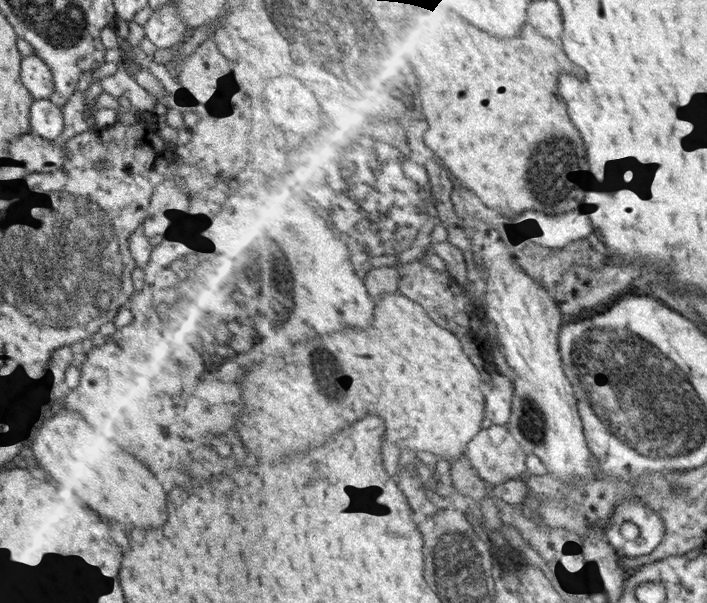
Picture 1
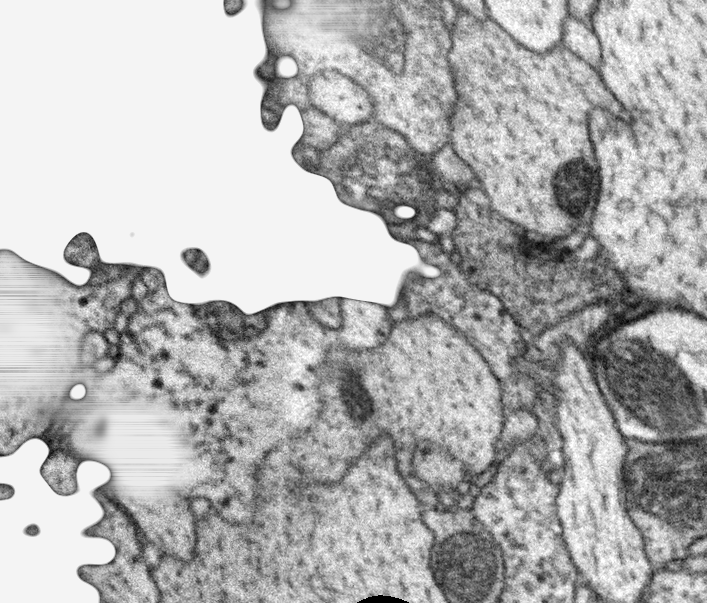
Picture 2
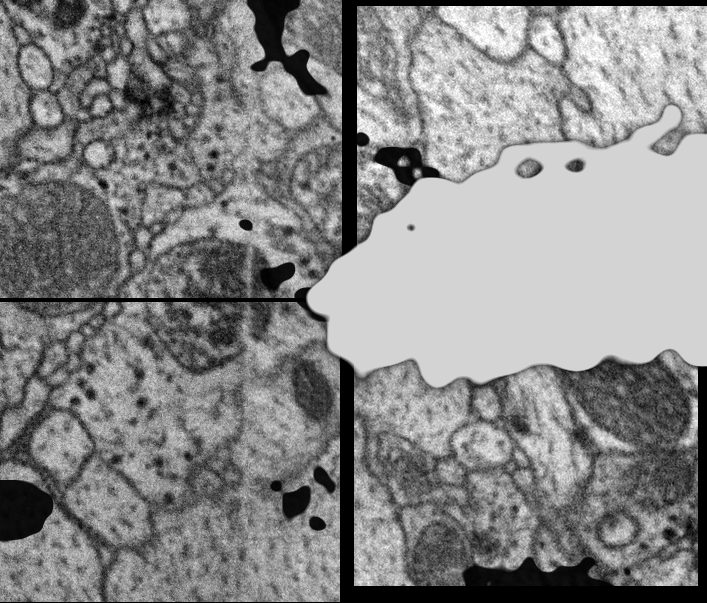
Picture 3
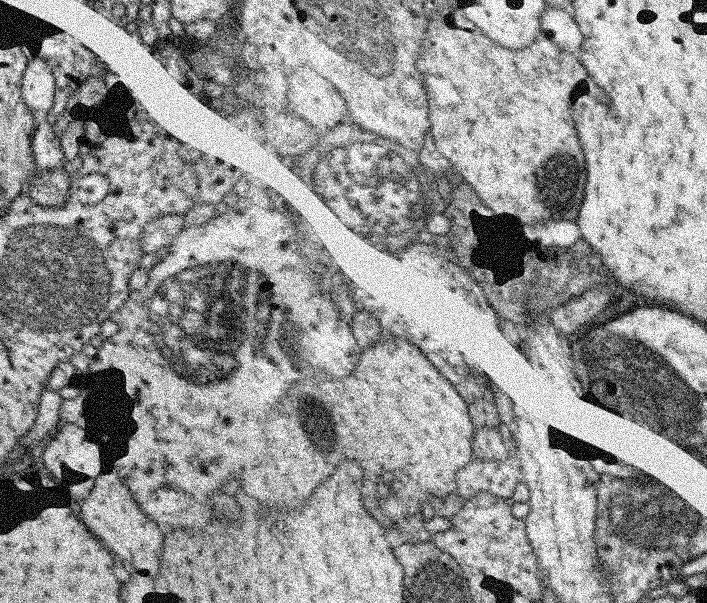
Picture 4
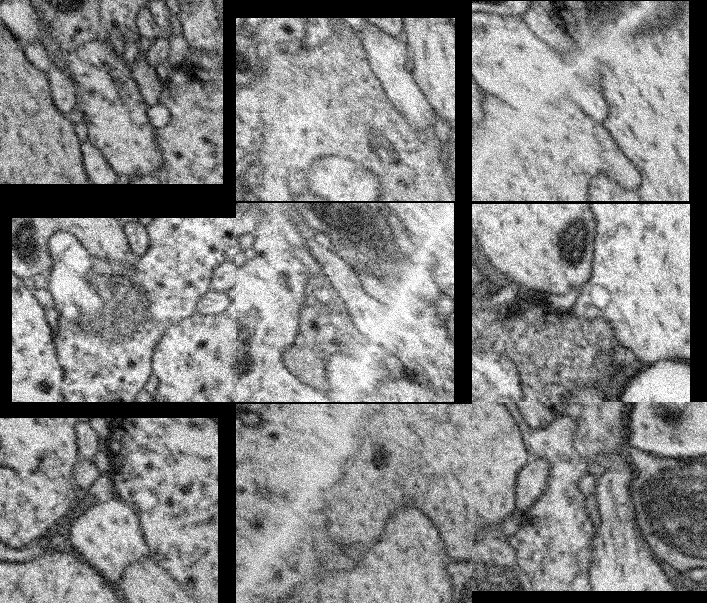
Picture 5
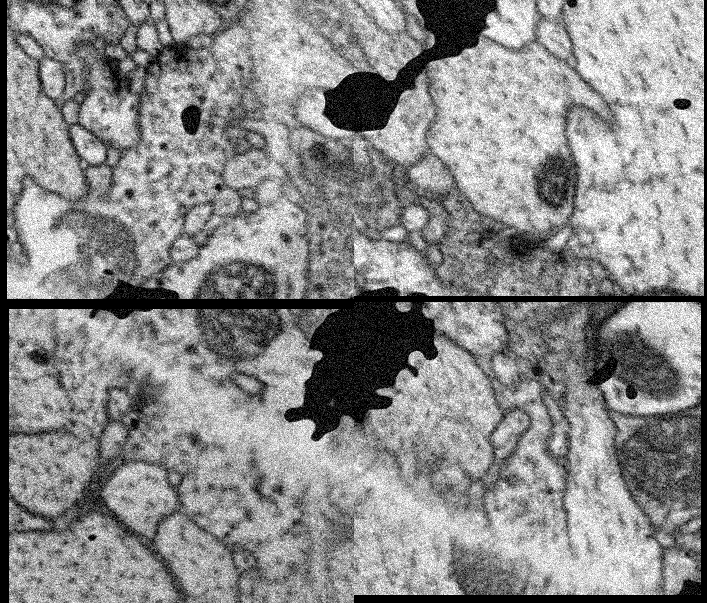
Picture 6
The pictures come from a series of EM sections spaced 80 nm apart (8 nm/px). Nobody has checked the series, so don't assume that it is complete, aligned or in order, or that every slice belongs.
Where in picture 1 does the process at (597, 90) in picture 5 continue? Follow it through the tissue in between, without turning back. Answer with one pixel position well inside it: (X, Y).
(545, 15)

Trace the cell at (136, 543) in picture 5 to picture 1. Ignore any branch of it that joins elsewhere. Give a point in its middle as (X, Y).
(66, 445)

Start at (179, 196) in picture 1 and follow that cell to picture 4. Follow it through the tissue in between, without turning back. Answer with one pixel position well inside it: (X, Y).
(157, 234)

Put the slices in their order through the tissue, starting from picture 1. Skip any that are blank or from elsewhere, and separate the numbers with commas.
1, 3, 4, 2, 6, 5

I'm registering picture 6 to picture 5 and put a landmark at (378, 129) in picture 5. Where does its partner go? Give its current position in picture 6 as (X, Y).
(360, 56)

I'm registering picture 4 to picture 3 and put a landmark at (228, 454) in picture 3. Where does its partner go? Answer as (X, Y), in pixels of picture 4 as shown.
(231, 472)

